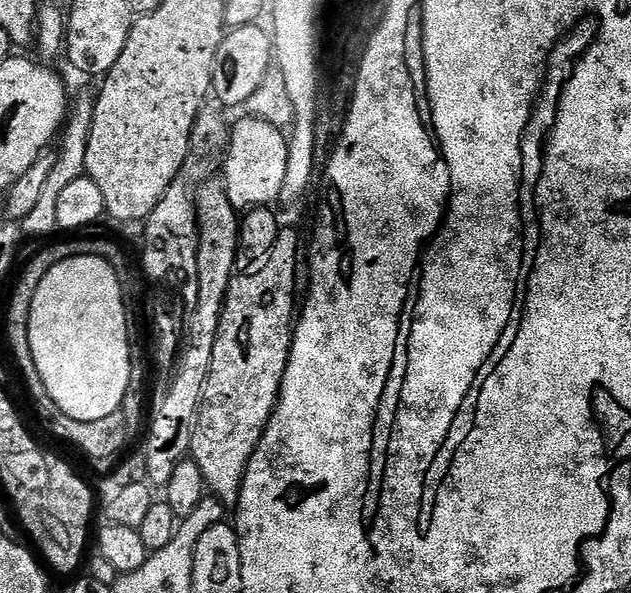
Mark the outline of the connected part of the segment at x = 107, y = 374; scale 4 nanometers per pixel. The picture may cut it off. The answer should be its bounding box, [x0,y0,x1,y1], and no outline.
[29,257,131,423]

